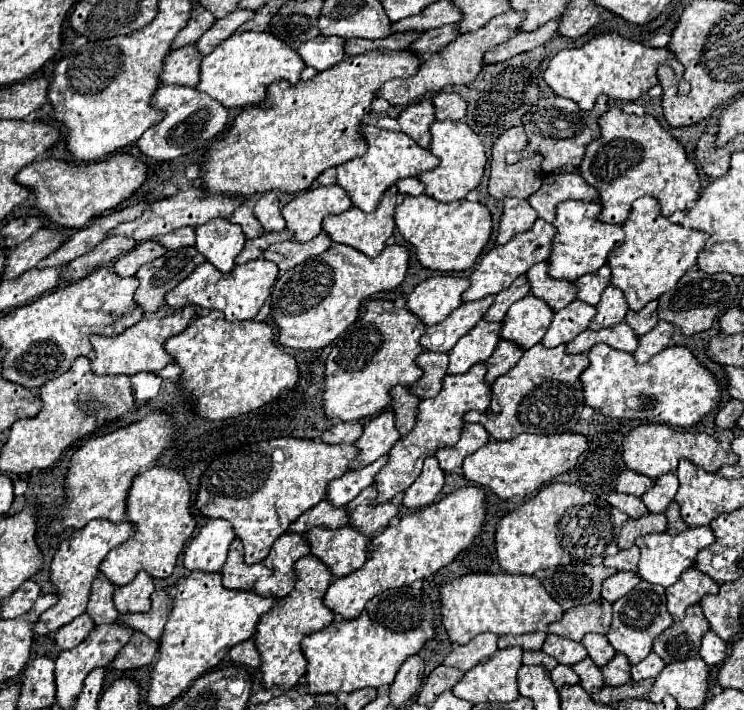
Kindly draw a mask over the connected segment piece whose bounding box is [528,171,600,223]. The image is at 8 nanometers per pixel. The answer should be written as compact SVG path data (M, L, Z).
M578 171L574 173L550 173L544 177L542 187L528 197L528 203L534 207L540 219L554 223L556 207L562 201L580 199L580 201L598 201L600 193L596 187L590 187Z

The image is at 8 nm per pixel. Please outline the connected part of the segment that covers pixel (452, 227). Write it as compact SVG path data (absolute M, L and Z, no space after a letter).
M430 195L406 197L396 207L394 219L402 237L414 245L418 261L434 271L470 269L492 235L492 215L488 207L478 201L474 203L466 199L454 203L440 203Z

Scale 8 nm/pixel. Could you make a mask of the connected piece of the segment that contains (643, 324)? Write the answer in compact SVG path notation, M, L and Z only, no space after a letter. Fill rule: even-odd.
M650 301L644 309L640 311L628 311L626 315L626 323L636 331L636 335L644 335L648 331L652 331L658 323L658 301Z

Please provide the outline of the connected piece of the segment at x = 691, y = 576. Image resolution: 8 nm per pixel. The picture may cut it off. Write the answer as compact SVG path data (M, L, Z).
M690 567L688 571L684 571L684 577L680 577L680 583L666 589L666 597L668 597L666 605L674 621L680 621L684 619L686 609L690 605L696 605L704 595L718 593L718 591L720 585L712 577L704 575L696 567Z

